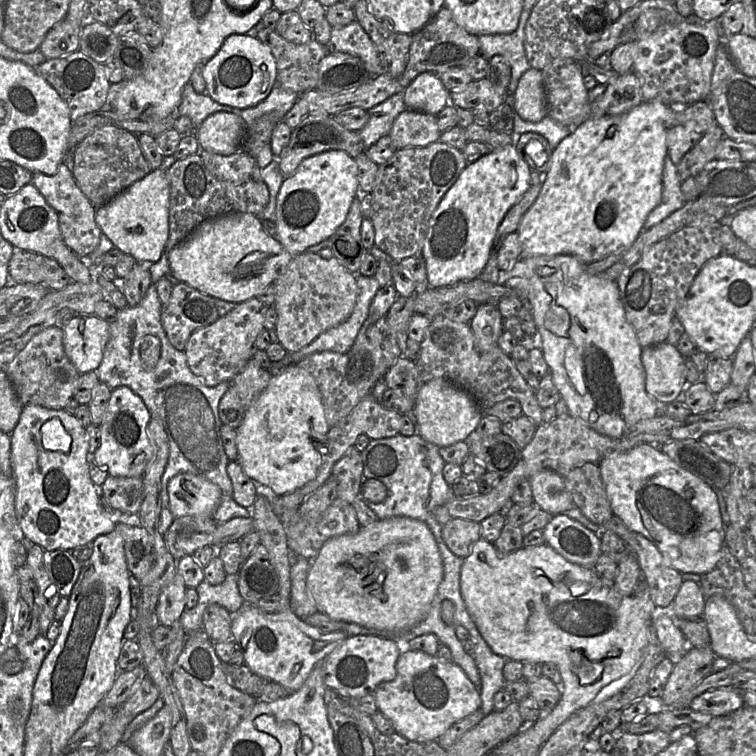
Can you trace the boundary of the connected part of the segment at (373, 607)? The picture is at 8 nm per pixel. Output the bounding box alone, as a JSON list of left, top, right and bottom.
[307,516,443,634]

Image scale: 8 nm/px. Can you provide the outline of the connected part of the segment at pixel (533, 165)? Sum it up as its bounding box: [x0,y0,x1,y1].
[514,132,552,172]

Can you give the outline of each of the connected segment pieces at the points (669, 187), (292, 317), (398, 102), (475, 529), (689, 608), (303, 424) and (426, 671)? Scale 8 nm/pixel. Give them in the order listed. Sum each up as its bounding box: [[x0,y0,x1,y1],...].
[[644,156,686,229],[272,252,359,353],[359,92,406,149],[442,518,481,558],[670,581,706,619],[237,364,329,496],[374,649,481,742]]

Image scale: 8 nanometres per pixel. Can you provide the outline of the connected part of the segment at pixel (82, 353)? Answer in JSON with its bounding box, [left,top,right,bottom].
[63,315,110,374]

